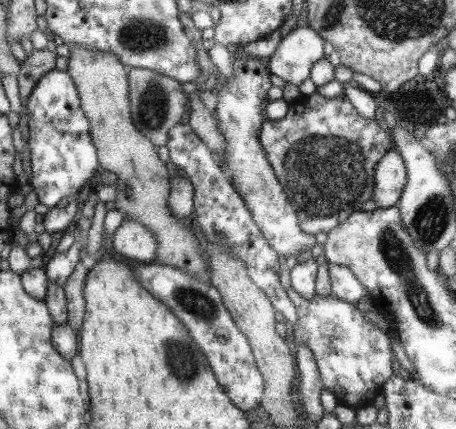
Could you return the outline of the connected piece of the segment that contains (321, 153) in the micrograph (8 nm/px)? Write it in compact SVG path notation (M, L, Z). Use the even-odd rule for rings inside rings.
M317 92L310 96L303 95L290 102L288 112L282 120L266 119L261 126L261 146L273 165L290 202L296 206L301 228L308 235L319 232L329 233L350 216L362 210L364 202L374 196L377 186L378 161L392 148L392 138L382 130L376 120L366 118L356 109L344 94L338 98L324 98Z

